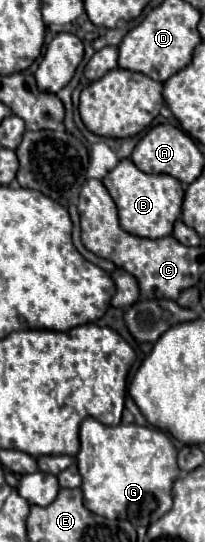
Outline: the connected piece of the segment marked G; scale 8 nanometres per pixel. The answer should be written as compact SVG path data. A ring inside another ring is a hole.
M88 416L80 426L80 452L76 464L82 476L84 506L92 514L112 520L128 520L134 526L148 526L172 508L172 484L178 478L176 448L156 428L138 424L106 426Z

